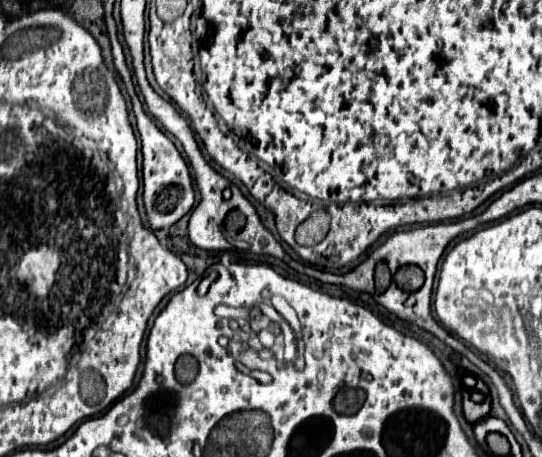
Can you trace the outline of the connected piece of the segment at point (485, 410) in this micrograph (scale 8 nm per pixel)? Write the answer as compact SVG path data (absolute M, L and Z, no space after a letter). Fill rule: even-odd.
M464 393L464 417L468 419L468 423L476 423L480 419L484 419L486 415L490 415L490 397L486 397L482 403L476 403L470 399L470 393Z

